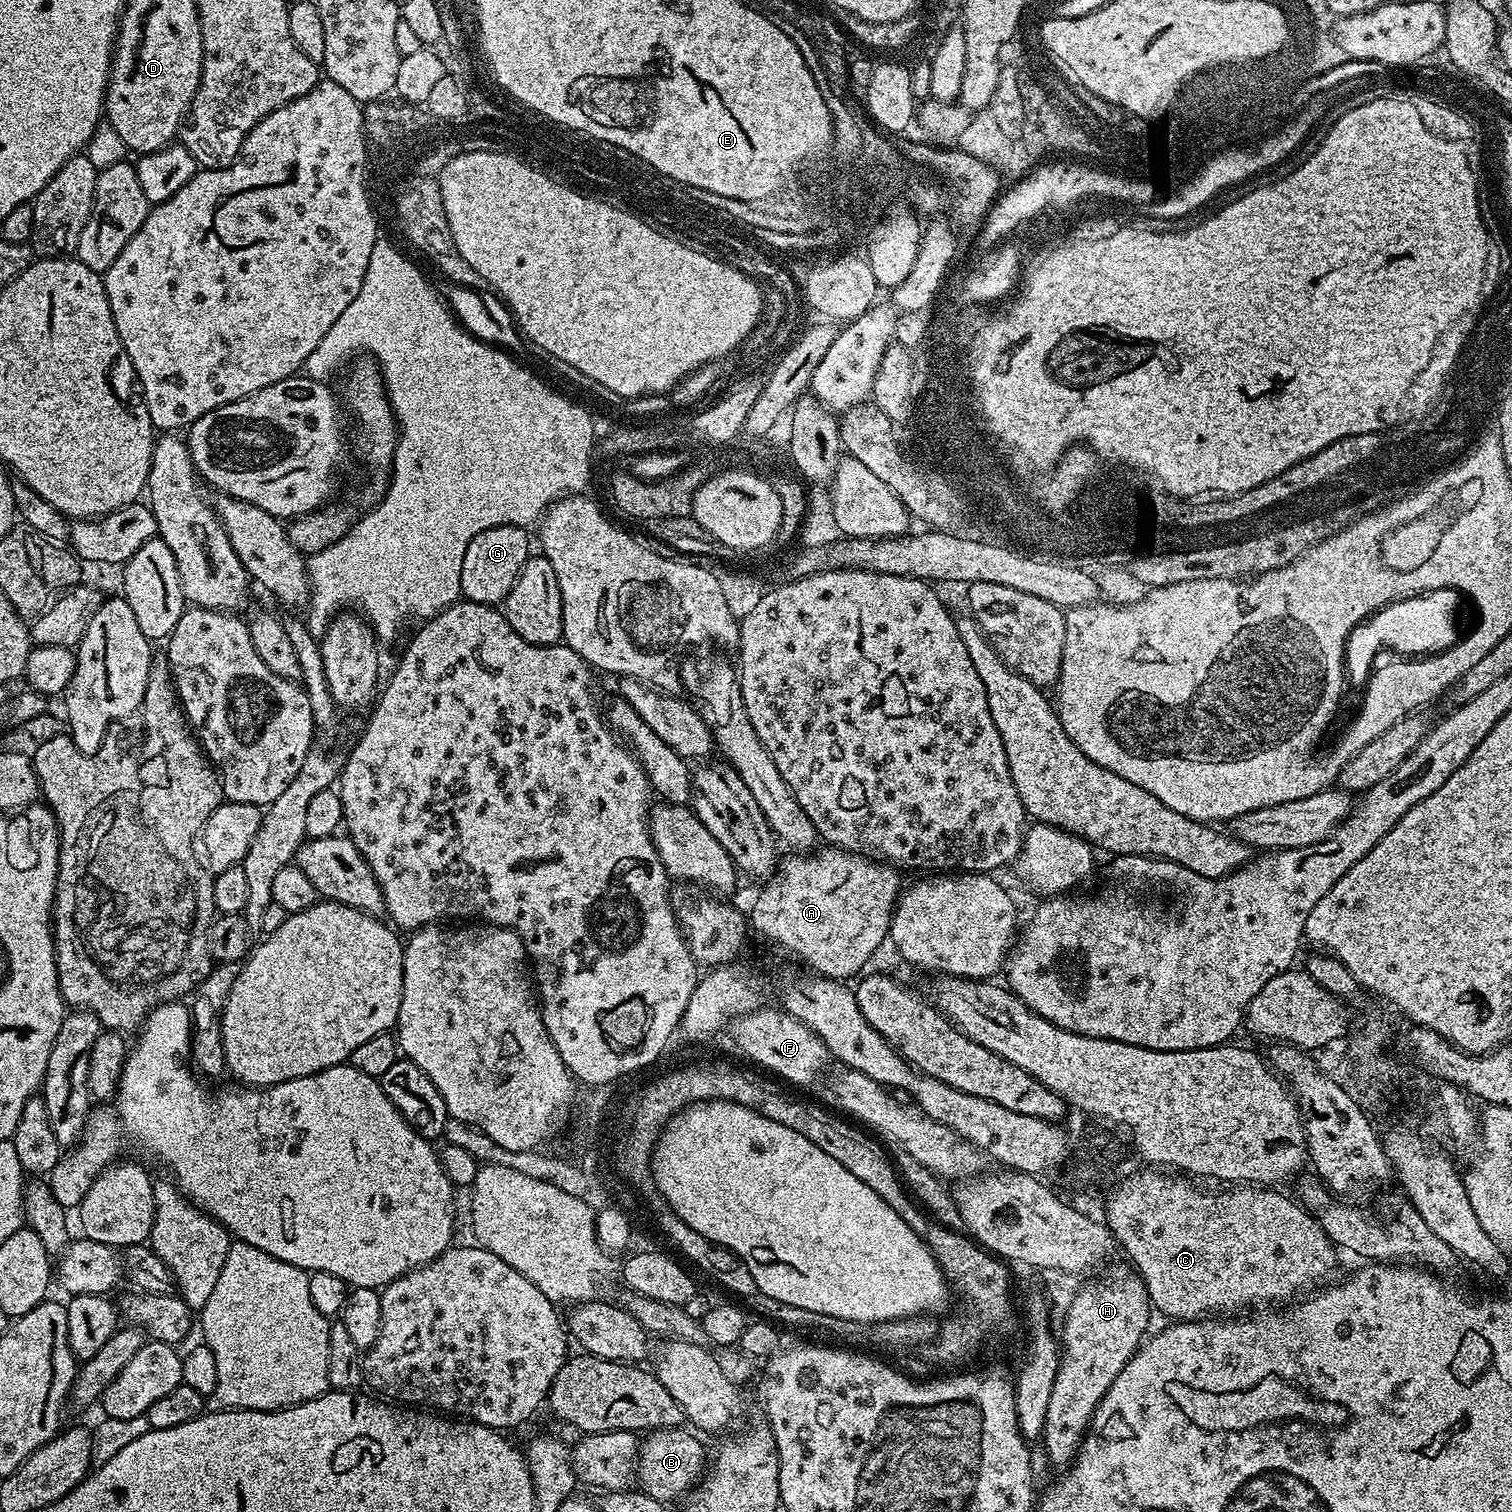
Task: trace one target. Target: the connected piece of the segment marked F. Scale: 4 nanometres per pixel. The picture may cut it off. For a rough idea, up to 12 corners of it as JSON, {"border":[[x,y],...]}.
{"border":[[779,1007],[733,1019],[737,1046],[765,1073],[810,1083],[830,1053]]}

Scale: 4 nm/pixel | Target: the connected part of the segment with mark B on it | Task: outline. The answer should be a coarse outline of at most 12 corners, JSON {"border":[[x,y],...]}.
{"border":[[687,1427],[649,1431],[638,1444],[639,1491],[672,1502],[706,1468]]}

